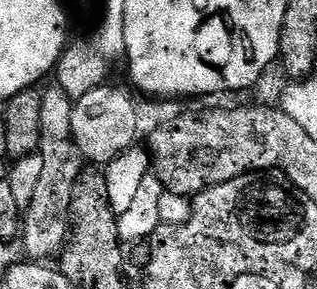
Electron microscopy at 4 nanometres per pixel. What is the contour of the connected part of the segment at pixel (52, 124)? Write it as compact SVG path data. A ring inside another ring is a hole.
M57 84L40 94L40 140L38 141L37 155L42 160L40 168L40 180L36 183L36 190L32 192L30 202L24 208L20 223L20 243L26 249L25 257L30 260L50 260L57 255L62 248L62 241L66 238L66 218L70 215L72 204L72 184L76 184L76 176L84 169L82 153L76 148L72 138L72 100L61 90Z

